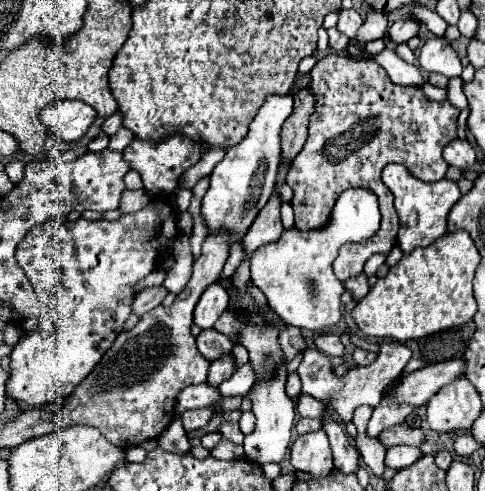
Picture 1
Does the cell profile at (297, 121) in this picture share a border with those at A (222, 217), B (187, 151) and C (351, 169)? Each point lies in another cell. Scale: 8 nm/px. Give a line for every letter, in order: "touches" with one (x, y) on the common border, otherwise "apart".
A: touches (281, 129)
B: apart
C: touches (307, 125)

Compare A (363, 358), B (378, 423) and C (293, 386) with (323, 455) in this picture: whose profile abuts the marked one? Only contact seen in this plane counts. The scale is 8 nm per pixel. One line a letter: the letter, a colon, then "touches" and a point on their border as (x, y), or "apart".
A: apart
B: apart
C: apart

